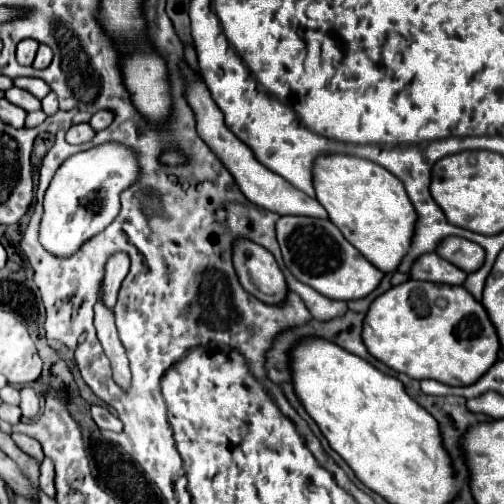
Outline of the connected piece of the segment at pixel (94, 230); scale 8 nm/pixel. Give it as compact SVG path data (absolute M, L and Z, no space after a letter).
M112 141L68 157L58 167L58 171L52 177L52 183L48 185L48 191L44 195L44 215L42 215L40 231L38 231L40 245L56 257L70 257L80 249L82 243L86 243L90 237L104 231L120 211L120 193L126 191L128 187L132 187L132 183L136 183L140 179L140 165L136 163L136 159L138 159L138 155L132 149L128 149L128 145L112 143Z

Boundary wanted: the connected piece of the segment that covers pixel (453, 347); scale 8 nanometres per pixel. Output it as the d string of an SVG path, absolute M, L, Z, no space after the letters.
M404 281L376 297L364 317L368 353L412 379L436 379L446 385L476 383L498 359L498 335L486 309L460 285Z

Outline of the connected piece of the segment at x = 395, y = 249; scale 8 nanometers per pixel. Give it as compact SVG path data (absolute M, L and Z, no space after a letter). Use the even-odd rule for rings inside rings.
M318 155L312 167L316 199L346 239L380 271L394 271L410 247L416 211L404 185L384 167L354 155Z

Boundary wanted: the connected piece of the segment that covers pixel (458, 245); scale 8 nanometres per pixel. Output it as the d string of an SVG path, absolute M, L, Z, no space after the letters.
M446 237L438 243L436 253L466 273L476 271L484 263L484 249L462 237Z

